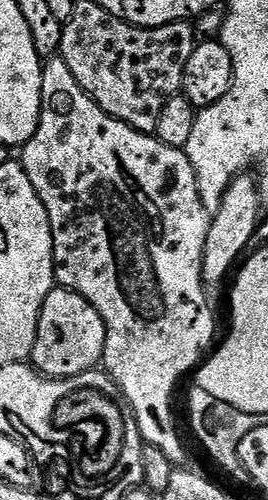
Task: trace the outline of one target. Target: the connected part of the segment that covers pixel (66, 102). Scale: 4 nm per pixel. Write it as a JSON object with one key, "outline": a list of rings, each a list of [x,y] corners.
{"outline":[[[58,55],[43,62],[42,103],[40,104],[40,122],[34,135],[22,147],[22,164],[30,183],[34,183],[34,191],[38,191],[38,199],[42,199],[42,207],[46,207],[46,215],[50,219],[52,238],[54,239],[54,267],[56,268],[56,285],[61,289],[69,289],[82,299],[86,299],[102,315],[106,327],[106,343],[104,344],[103,368],[117,387],[124,393],[124,399],[132,408],[140,433],[144,436],[145,445],[158,447],[166,459],[174,463],[184,463],[188,453],[184,450],[184,441],[176,430],[176,417],[172,414],[172,392],[180,381],[183,373],[191,374],[201,364],[205,356],[204,349],[211,350],[216,337],[216,321],[212,318],[212,309],[208,306],[208,297],[204,294],[204,248],[210,224],[210,210],[204,206],[198,191],[198,183],[194,175],[194,167],[188,154],[182,149],[166,147],[151,133],[139,133],[134,127],[111,117],[88,93],[82,91],[78,79],[70,75],[70,67]]]}

